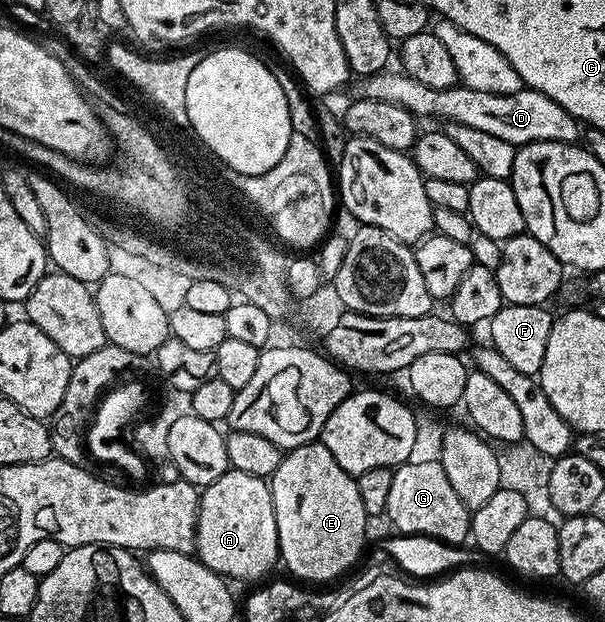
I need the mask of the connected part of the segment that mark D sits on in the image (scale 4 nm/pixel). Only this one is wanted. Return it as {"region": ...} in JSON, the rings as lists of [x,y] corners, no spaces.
{"region":[[[399,69],[378,71],[375,75],[366,76],[362,80],[362,98],[389,101],[389,105],[401,105],[401,109],[409,109],[416,117],[424,120],[436,115],[447,123],[460,123],[469,129],[481,129],[481,133],[493,133],[493,137],[501,137],[501,141],[509,141],[516,145],[525,143],[575,143],[578,140],[580,124],[557,101],[545,97],[545,93],[524,89],[517,93],[485,93],[472,87],[456,85],[449,89],[429,89],[429,85],[421,85],[421,81],[413,81],[413,77],[403,74]]]}

